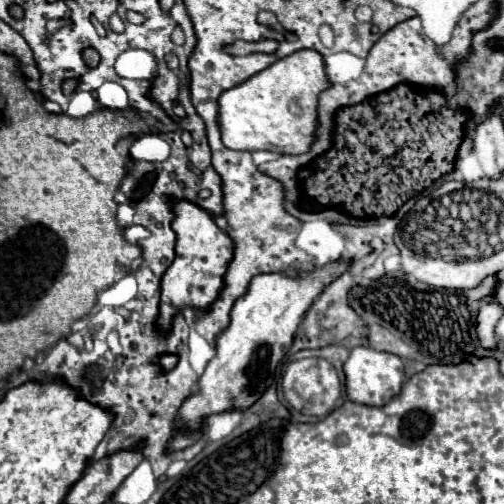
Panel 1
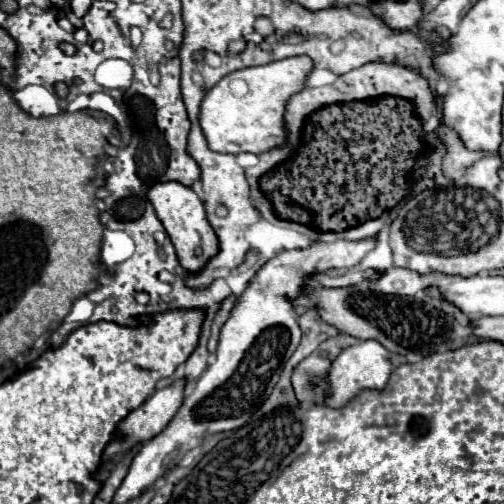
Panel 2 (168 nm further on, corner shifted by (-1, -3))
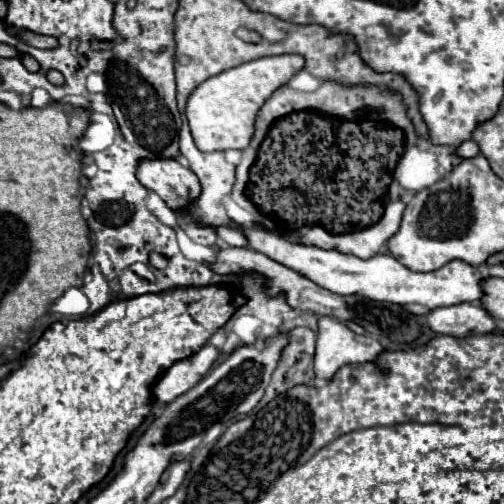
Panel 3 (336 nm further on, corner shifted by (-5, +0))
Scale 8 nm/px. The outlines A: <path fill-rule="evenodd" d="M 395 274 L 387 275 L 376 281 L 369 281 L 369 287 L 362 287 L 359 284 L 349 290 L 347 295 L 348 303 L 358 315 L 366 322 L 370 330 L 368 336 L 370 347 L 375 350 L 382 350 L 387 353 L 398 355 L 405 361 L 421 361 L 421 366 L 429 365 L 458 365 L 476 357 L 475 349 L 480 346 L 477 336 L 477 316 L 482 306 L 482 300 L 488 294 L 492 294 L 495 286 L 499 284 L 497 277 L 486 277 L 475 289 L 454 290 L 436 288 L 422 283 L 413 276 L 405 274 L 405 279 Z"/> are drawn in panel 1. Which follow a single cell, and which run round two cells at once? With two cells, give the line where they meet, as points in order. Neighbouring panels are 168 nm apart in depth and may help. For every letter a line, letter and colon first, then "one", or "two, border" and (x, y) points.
A: one

